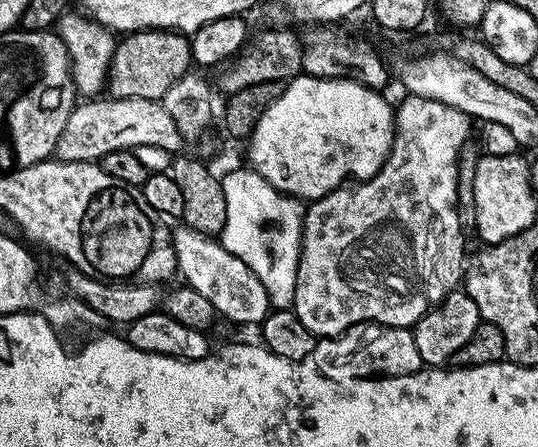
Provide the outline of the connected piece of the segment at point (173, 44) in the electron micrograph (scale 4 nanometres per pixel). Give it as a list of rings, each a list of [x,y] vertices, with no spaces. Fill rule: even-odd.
[[[134,31],[116,44],[116,53],[108,70],[106,91],[114,99],[163,100],[166,89],[193,66],[189,36],[174,31]]]

